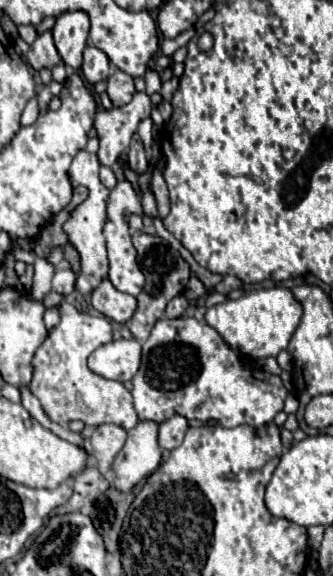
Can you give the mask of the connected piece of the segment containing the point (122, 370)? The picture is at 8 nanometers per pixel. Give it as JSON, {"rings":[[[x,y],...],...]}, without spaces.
{"rings":[[[136,339],[110,341],[88,357],[88,367],[106,379],[130,381],[140,367],[140,343]]]}

